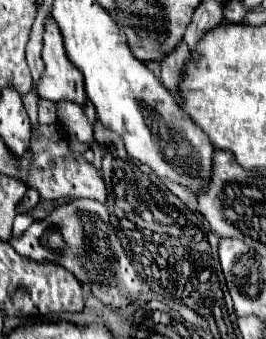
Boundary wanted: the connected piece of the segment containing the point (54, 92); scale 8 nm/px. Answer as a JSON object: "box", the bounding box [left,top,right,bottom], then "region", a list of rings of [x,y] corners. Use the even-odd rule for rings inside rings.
{"box":[40,18,86,110],"region":[[[52,18],[46,20],[42,58],[46,64],[46,74],[40,82],[40,96],[52,102],[74,102],[84,110],[86,92],[82,74],[70,64],[64,52],[60,30]]]}

